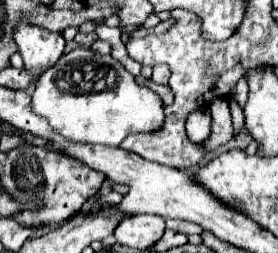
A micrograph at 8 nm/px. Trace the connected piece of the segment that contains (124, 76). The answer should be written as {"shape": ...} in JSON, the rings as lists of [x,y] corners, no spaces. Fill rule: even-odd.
{"shape":[[[80,46],[69,53],[63,54],[60,58],[60,62],[56,66],[52,66],[50,70],[46,70],[36,82],[34,82],[34,90],[32,90],[32,110],[40,116],[44,116],[50,126],[62,134],[64,138],[70,138],[72,142],[84,142],[84,144],[104,144],[104,146],[118,146],[128,134],[138,134],[138,132],[156,132],[162,128],[164,124],[164,104],[162,104],[162,98],[152,92],[148,86],[140,86],[136,82],[136,78],[124,70],[124,66],[110,58],[110,56],[93,56],[94,53],[89,47]],[[82,62],[82,72],[86,68],[86,72],[90,72],[90,62],[92,62],[92,68],[102,68],[104,64],[108,64],[110,68],[114,68],[118,72],[118,82],[114,88],[104,88],[100,92],[86,92],[86,94],[74,94],[70,86],[74,84],[68,84],[68,74],[72,72],[72,68],[66,68],[66,65]]]}

